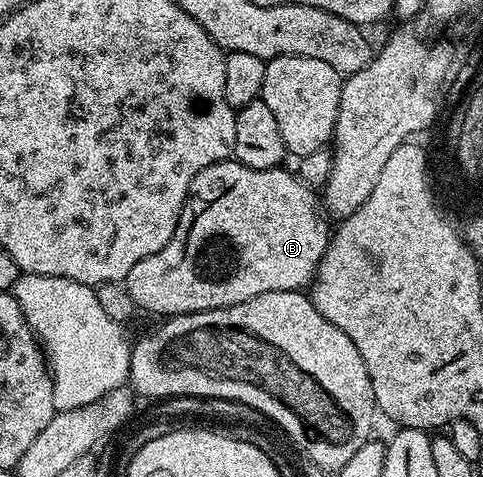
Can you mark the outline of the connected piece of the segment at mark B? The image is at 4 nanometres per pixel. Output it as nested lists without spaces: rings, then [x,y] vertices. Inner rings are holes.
[[[226,160],[211,164],[211,168],[203,168],[195,180],[191,180],[189,198],[181,209],[179,224],[171,236],[171,240],[159,252],[147,256],[147,260],[139,260],[135,268],[126,276],[124,283],[127,292],[131,292],[131,300],[142,311],[150,310],[153,314],[160,316],[172,316],[174,314],[194,314],[204,310],[214,310],[215,308],[227,308],[235,304],[243,304],[243,300],[251,300],[255,296],[263,296],[263,292],[279,292],[280,290],[304,291],[312,283],[313,276],[317,272],[317,265],[323,260],[325,249],[329,247],[331,237],[331,226],[325,223],[326,215],[323,213],[322,203],[315,195],[314,187],[301,179],[296,173],[285,170],[281,166],[260,170],[259,168],[247,168],[242,162],[236,160]]]

